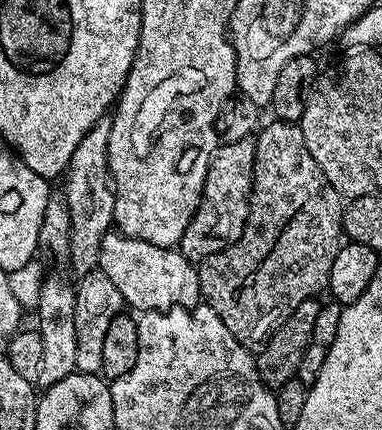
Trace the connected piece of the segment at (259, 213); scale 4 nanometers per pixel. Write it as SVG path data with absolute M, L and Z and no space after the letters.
M278 120L271 122L267 126L265 124L255 138L254 182L251 187L249 214L247 215L248 220L245 222L245 229L242 230L237 242L230 244L225 250L218 251L216 254L211 254L208 258L198 261L197 264L200 297L214 310L217 318L221 318L221 322L225 322L225 326L229 326L229 334L233 334L233 338L237 338L237 342L241 342L249 350L254 349L256 345L266 344L268 338L295 313L297 306L301 306L301 302L318 297L320 295L318 292L327 288L329 270L333 270L333 258L337 258L337 250L341 247L341 241L344 239L344 201L325 178L321 166L317 166L317 162L314 161L313 154L309 152L309 148L305 144L304 134L298 123Z

